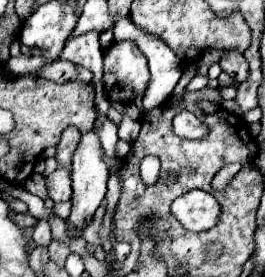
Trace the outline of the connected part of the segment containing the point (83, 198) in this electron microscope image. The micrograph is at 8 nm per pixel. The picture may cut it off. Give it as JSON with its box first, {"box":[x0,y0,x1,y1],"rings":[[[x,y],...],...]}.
{"box":[68,125,108,229],"rings":[[[94,125],[90,131],[80,135],[80,143],[78,149],[74,153],[74,165],[72,165],[72,213],[68,217],[68,221],[76,227],[82,229],[86,225],[86,219],[90,219],[94,215],[94,211],[100,207],[104,195],[106,195],[106,181],[108,181],[108,165],[104,161],[104,149],[100,147],[100,137],[96,135],[96,127]]]}

